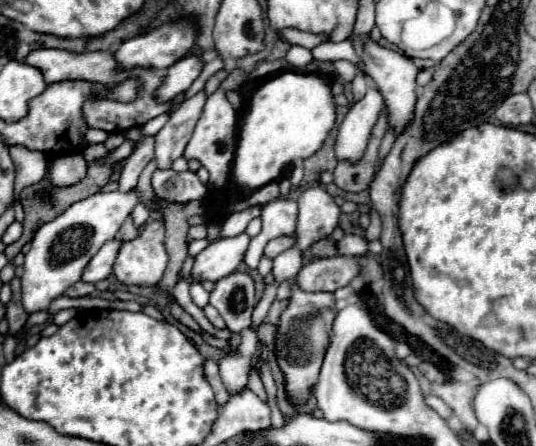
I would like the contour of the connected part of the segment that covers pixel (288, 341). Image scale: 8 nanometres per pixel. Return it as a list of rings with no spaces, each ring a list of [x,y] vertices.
[[[295,284],[289,298],[287,310],[281,314],[281,324],[277,330],[277,358],[287,380],[287,392],[291,402],[305,402],[311,386],[317,382],[319,368],[329,346],[329,332],[333,326],[333,294],[331,292],[303,292]]]

